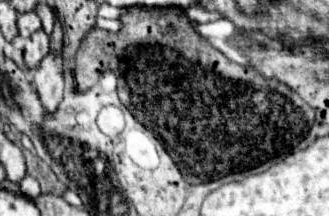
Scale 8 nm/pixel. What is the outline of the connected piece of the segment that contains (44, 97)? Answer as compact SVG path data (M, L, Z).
M55 20L55 32L51 36L51 50L49 56L35 68L33 72L33 84L39 94L39 100L43 104L43 110L47 116L51 116L59 102L63 100L63 68L61 68L61 24Z

